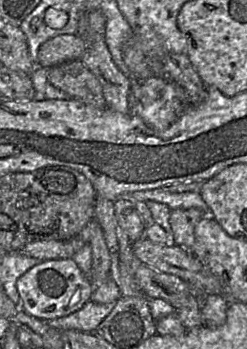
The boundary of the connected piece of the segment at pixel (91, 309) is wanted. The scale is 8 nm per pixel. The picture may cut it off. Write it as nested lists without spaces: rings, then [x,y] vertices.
[[[89,300],[78,311],[64,317],[45,320],[45,322],[49,326],[60,330],[74,329],[94,333],[113,307],[114,303],[100,304]]]

